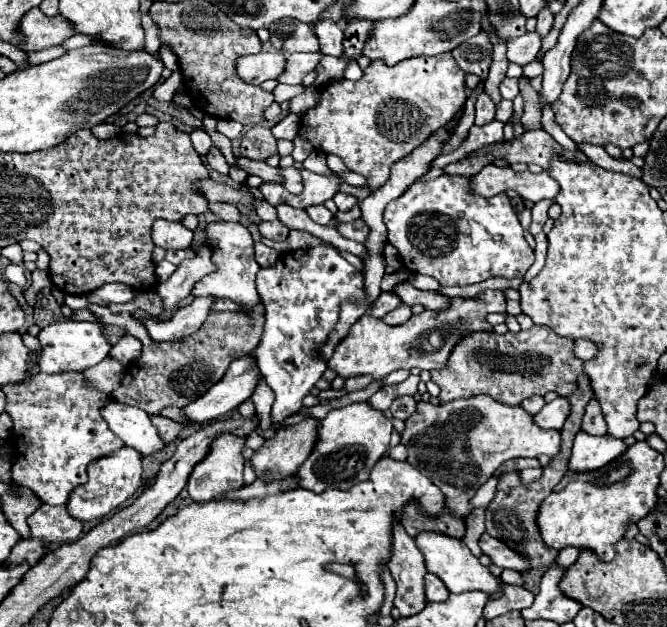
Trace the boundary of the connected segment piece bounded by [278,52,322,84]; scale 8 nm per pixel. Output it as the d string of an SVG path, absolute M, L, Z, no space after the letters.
M316 52L316 54L290 54L288 62L286 62L286 72L278 78L278 82L300 84L302 78L318 66L320 58L322 58L320 52Z

